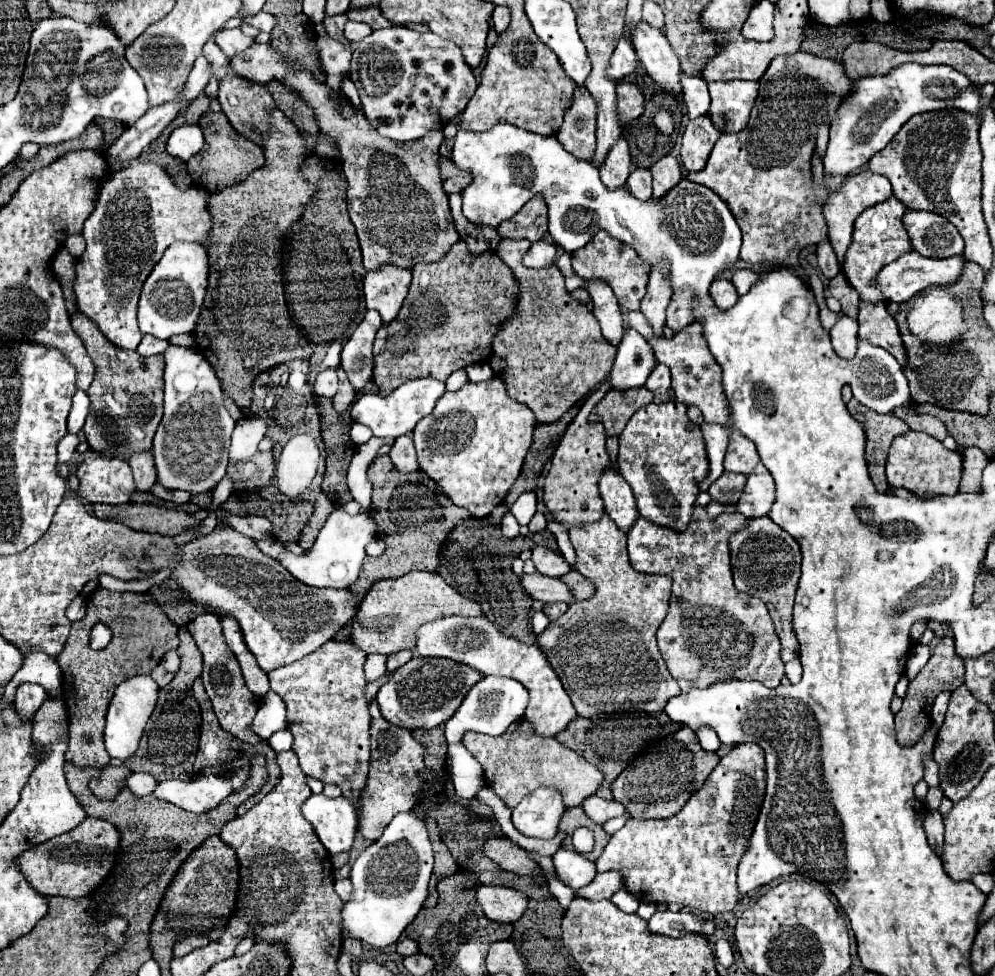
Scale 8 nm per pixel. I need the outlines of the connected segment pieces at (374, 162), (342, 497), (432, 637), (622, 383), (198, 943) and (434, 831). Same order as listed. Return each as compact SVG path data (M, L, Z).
M254 43L248 51L238 53L230 61L230 67L250 81L280 81L286 89L298 93L314 111L320 131L334 135L348 179L348 215L356 227L364 267L368 271L384 263L414 267L416 263L438 261L446 255L450 245L460 239L438 173L438 147L444 141L442 129L430 131L430 135L410 143L386 139L370 127L364 113L346 97L338 95L326 83L316 81L308 71L290 65L290 61L282 57L282 51L274 49L270 43Z
M318 399L322 407L322 439L326 443L326 475L322 481L322 491L334 505L344 505L350 501L350 491L346 487L346 469L356 451L350 441L350 421L344 419L348 413L336 413L332 399Z
M442 617L438 621L426 623L418 631L416 649L424 657L454 659L456 663L474 667L482 675L512 677L520 681L530 693L524 719L532 723L534 733L540 737L554 737L558 731L566 729L574 717L578 717L544 653L536 645L526 645L514 637L502 635L502 631L498 631L498 627L494 627L494 623L490 623L486 617Z
M626 329L616 349L616 359L606 379L610 389L642 387L658 363L651 346L634 329Z
M198 935L198 937L186 937L186 939L182 939L175 944L173 956L174 958L183 957L186 953L190 953L192 949L204 947L206 943L210 943L210 939L208 937L202 937L202 935Z
M426 819L426 829L430 833L430 841L434 845L434 857L436 857L436 865L434 865L434 873L432 873L432 879L430 879L430 895L426 897L424 905L426 907L434 907L436 905L436 883L444 877L450 877L452 873L456 873L456 861L454 857L450 855L448 847L444 845L444 841L440 839L440 833L438 833L438 825L434 819Z

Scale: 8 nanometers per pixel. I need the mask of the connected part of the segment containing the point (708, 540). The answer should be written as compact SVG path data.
M696 505L688 529L682 533L676 533L670 527L658 527L656 523L650 523L642 517L638 517L628 531L628 555L632 567L642 573L660 573L672 579L670 611L662 621L656 639L668 671L678 681L682 691L688 691L692 681L696 681L698 687L706 687L722 679L754 679L764 683L766 687L778 687L780 679L784 677L780 639L774 631L774 623L766 605L752 595L736 591L732 583L728 539L738 529L746 527L748 521L750 519L742 513L722 513L716 519L710 519L706 507Z

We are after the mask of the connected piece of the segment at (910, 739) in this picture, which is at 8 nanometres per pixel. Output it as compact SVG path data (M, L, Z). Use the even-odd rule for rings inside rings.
M942 637L940 643L934 647L932 657L928 659L926 667L910 681L906 697L904 697L904 705L902 709L896 713L896 733L898 733L898 743L900 745L914 745L914 741L918 739L918 735L926 729L926 725L930 723L930 709L934 703L934 697L940 691L954 691L956 687L960 687L964 683L964 661L956 655L954 651L954 641L950 637Z

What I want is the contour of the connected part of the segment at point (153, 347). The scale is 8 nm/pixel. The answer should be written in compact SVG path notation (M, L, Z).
M144 335L136 351L138 351L140 355L144 355L144 357L150 357L150 355L164 353L168 345L170 345L170 343L168 343L168 341L164 341L164 339L156 339L154 335Z

